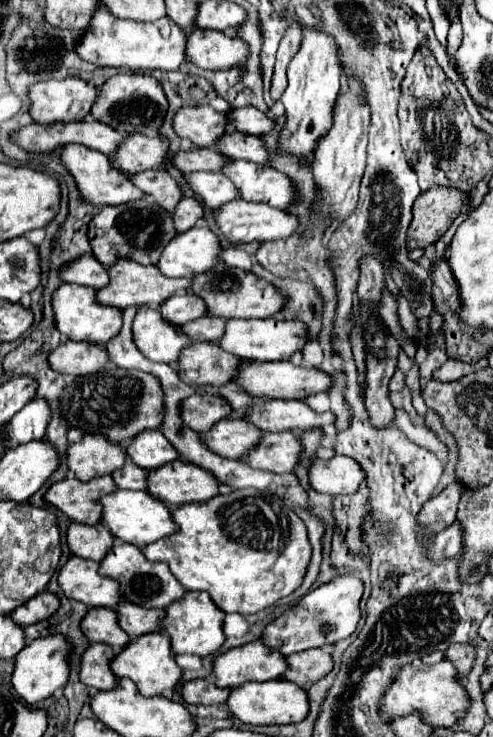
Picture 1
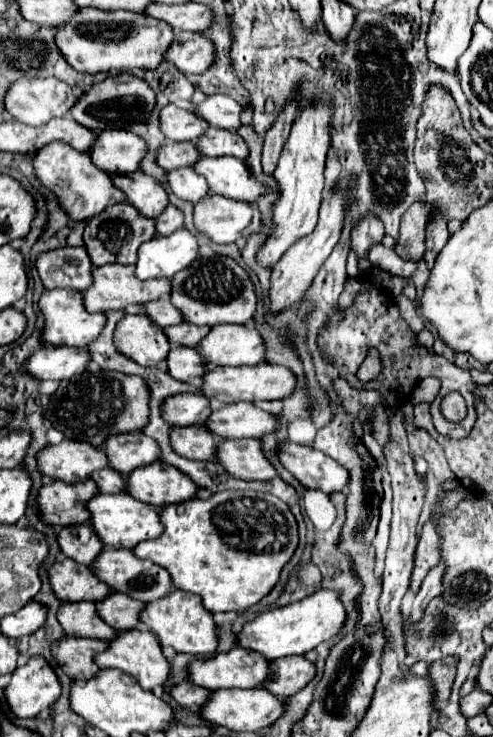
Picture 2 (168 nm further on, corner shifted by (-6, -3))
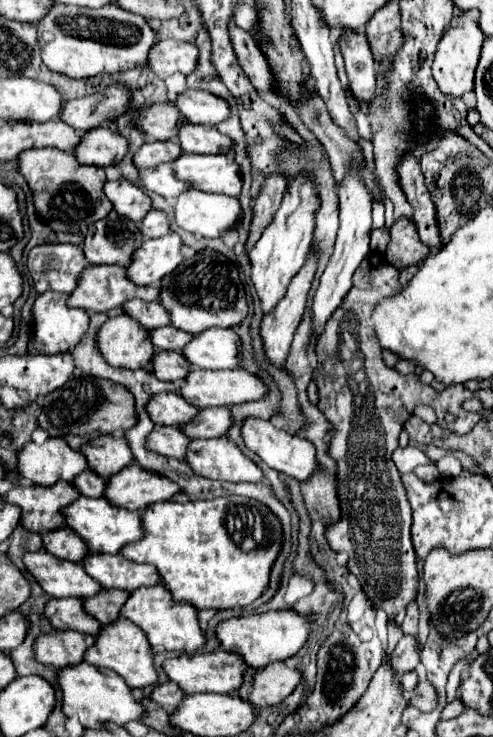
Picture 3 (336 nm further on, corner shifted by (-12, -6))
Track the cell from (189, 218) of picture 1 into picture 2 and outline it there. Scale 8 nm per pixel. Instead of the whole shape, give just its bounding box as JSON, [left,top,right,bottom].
[156,205,184,235]

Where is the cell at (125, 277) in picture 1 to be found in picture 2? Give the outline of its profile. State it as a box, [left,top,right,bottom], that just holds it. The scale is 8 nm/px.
[84,263,170,313]

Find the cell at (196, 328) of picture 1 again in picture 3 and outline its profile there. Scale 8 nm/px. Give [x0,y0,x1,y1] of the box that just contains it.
[150,326,192,352]

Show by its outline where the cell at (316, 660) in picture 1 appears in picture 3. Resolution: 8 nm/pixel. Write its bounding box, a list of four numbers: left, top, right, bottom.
[236,662,302,708]

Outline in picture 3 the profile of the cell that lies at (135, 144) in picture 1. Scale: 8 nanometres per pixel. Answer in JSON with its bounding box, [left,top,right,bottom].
[74,128,128,168]

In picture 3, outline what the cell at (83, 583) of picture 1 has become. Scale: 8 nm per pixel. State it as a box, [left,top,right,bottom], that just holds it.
[22,550,100,598]

